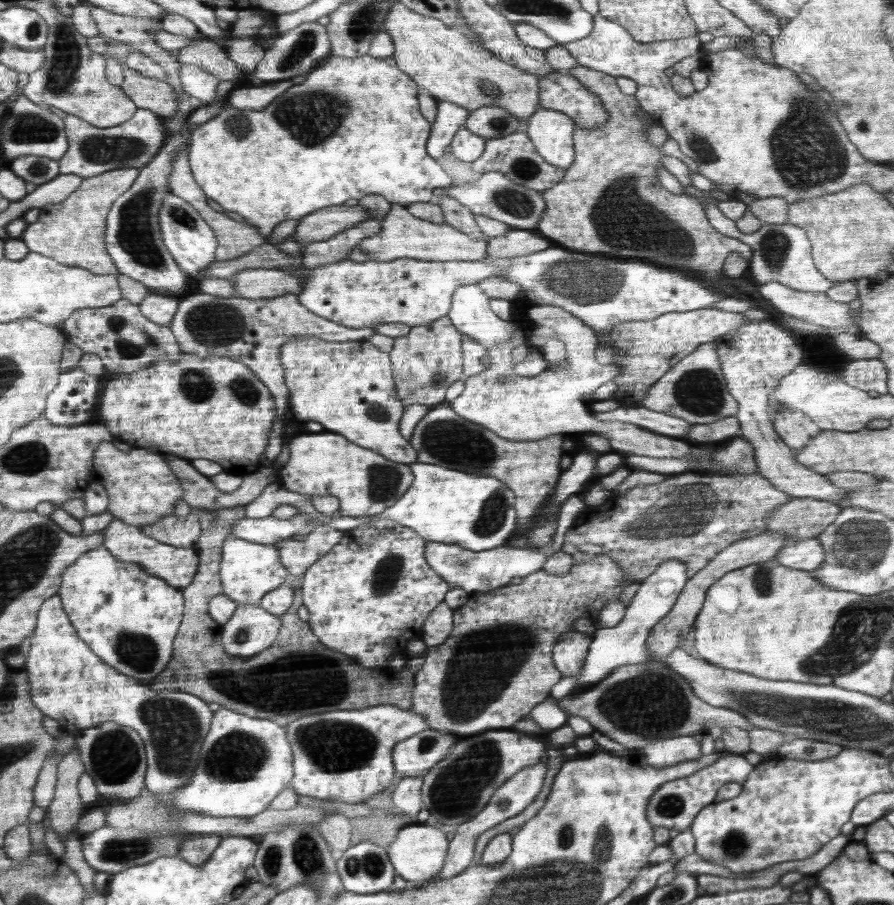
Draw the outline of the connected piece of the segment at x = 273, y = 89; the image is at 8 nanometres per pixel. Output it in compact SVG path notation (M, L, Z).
M292 79L268 82L262 86L242 87L229 92L226 100L234 108L262 110L277 96L296 85Z

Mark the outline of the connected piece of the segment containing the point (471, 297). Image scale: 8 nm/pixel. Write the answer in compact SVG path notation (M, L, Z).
M464 284L450 298L448 318L466 337L486 348L508 344L515 336L515 323L502 320L491 308L490 298L477 287Z

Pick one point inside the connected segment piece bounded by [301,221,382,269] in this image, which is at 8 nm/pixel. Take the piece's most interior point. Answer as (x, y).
(337, 248)

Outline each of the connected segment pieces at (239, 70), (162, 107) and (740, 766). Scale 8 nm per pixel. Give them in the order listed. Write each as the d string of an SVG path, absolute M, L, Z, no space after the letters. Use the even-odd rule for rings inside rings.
M203 39L186 48L180 48L176 51L176 55L178 55L178 62L183 65L198 65L220 80L230 80L236 83L240 78L250 74L244 72L242 65L232 61L226 52L220 50L210 39Z
M123 65L123 82L119 86L137 108L167 117L176 111L177 97L165 80L153 79Z
M727 754L722 758L718 758L714 764L694 772L692 776L670 780L670 782L662 784L652 794L652 798L648 800L648 821L654 828L664 827L678 831L688 830L697 815L703 811L703 808L715 802L716 793L721 786L728 784L728 782L743 783L746 778L749 778L751 772L752 764L743 755Z

